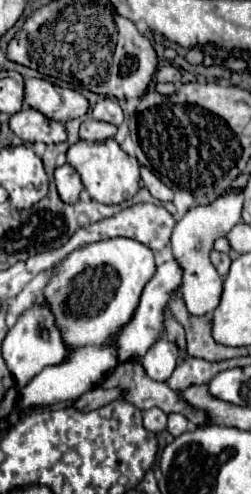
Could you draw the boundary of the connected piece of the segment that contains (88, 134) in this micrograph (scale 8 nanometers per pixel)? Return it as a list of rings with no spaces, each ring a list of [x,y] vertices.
[[[86,119],[80,125],[80,139],[84,141],[106,141],[116,135],[116,125],[108,125],[96,119]]]

